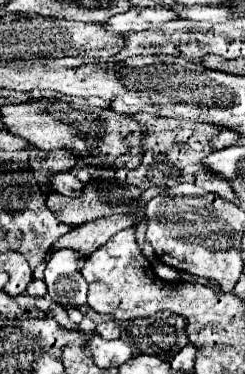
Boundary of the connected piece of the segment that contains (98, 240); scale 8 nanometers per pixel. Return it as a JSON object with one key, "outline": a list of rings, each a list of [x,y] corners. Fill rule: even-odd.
{"outline":[[[110,216],[108,220],[94,220],[92,224],[82,224],[80,228],[72,228],[72,232],[58,238],[52,244],[52,250],[70,248],[80,258],[88,258],[88,254],[100,248],[108,238],[130,226],[136,226],[136,216]]]}

